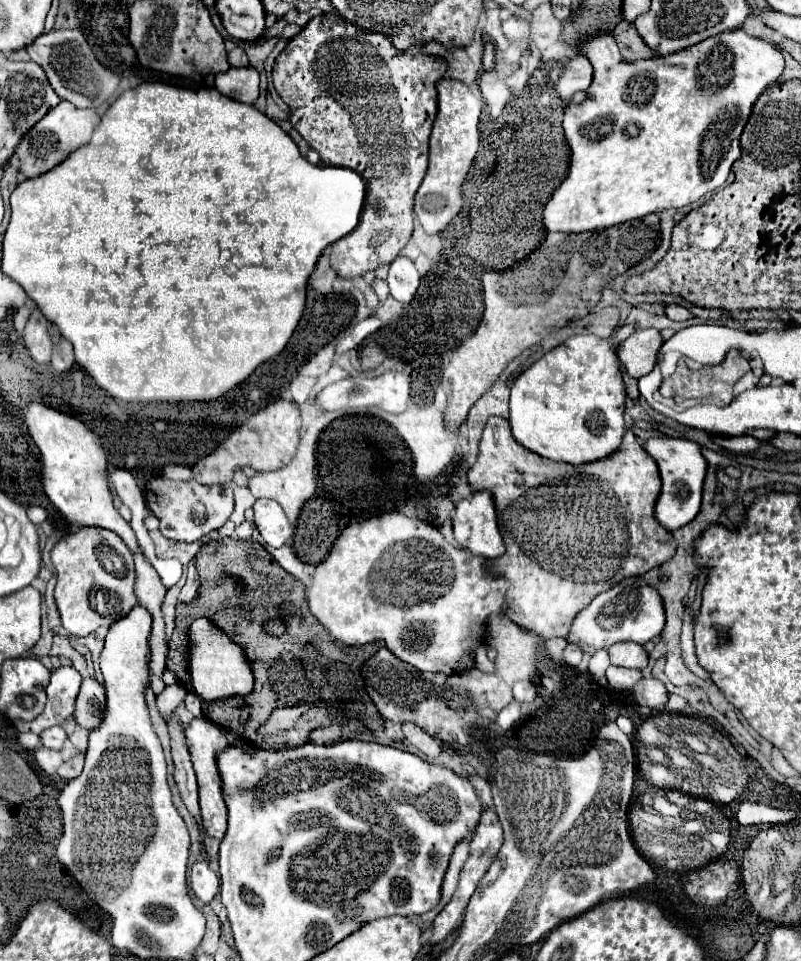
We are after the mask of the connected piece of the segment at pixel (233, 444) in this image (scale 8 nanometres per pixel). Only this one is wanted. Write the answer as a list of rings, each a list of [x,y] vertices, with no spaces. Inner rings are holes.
[[[280,397],[268,403],[256,415],[252,415],[242,427],[230,433],[230,437],[224,439],[216,451],[206,455],[192,467],[194,481],[202,485],[216,485],[216,483],[224,485],[224,483],[230,483],[234,471],[242,467],[252,467],[254,471],[274,471],[284,467],[296,453],[300,425],[302,425],[300,407],[294,399]]]

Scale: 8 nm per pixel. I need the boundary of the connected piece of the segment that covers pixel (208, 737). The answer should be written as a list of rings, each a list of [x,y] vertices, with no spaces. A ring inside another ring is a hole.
[[[198,717],[192,719],[186,729],[184,729],[184,739],[186,739],[186,747],[192,755],[192,763],[194,763],[194,771],[198,777],[198,793],[200,793],[200,811],[202,811],[202,823],[206,829],[208,837],[214,839],[222,839],[226,833],[226,803],[222,797],[222,781],[220,781],[220,771],[216,767],[216,757],[218,753],[222,753],[228,747],[226,737],[220,733],[220,729],[208,721],[206,717]]]

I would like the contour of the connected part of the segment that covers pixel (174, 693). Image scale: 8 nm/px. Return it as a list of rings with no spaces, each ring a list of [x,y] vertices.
[[[174,683],[174,685],[168,685],[168,687],[156,697],[156,709],[158,709],[158,713],[162,715],[164,721],[174,713],[176,705],[178,705],[180,701],[184,701],[184,695],[186,695],[186,689],[184,689],[182,685]]]

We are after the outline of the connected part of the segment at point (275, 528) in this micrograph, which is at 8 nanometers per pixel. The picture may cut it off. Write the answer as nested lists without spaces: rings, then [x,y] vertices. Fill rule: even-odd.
[[[258,499],[254,503],[254,513],[254,523],[270,547],[282,547],[294,537],[294,525],[286,519],[284,509],[272,499]]]

